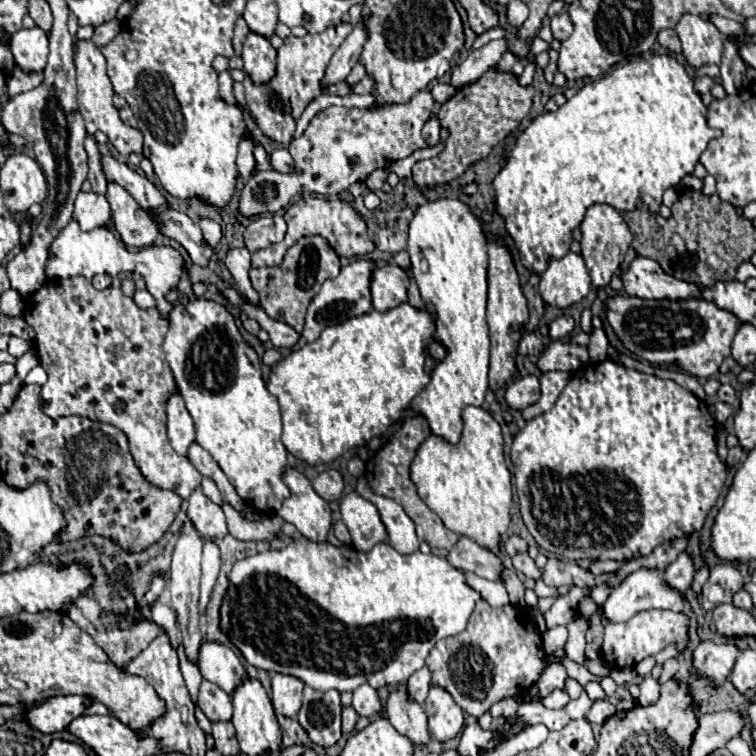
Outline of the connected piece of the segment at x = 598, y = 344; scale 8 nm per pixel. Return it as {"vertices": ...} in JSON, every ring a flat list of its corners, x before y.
{"vertices":[[595,328,590,334,588,344,588,353,592,362,603,361,607,358,607,349,609,341,606,333,602,328]]}

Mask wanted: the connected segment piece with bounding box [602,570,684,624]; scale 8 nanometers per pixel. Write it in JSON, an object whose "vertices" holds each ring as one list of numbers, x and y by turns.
{"vertices":[[636,570,616,590,610,592,610,596,606,598,602,606,602,616,616,624,616,622,626,622,634,614,642,610,650,610,650,608,666,608,672,612,682,612,684,598,682,594,676,594,676,590,672,590,670,586,664,586,662,574,658,570]]}

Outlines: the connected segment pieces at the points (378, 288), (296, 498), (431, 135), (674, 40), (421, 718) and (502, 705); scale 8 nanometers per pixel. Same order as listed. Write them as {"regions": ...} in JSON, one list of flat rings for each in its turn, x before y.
{"regions":[[[382,264,372,274,372,304,378,312,406,302,406,290,410,286,408,274,396,264]],[[288,468,284,482,290,488,290,498,284,500,280,516,294,524,298,532,312,542,326,542,332,526,332,510,324,498,320,498,308,478,298,470]],[[430,118,422,129,422,136,429,147,434,147,440,142,440,124,436,118]],[[662,30,660,34,658,34,658,42,666,48,666,50,670,50,670,52,674,52,674,54,680,54,682,52,682,48,680,48,680,40,678,40,678,36,676,36,676,32,674,30]],[[394,690,386,704,386,714,390,724,406,736,412,744,428,744,430,732,428,722,422,706,416,706,416,702,408,702,406,690]],[[504,698,496,704,492,704,492,708,490,708,492,716,504,716,504,718,512,716,516,710,518,710,518,700,516,698]]]}

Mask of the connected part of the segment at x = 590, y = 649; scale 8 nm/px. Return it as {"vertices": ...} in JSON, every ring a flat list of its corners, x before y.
{"vertices":[[598,612,590,618,590,626,586,630,586,658,592,658,594,650,598,650,602,646,604,640,604,626,600,622]]}

